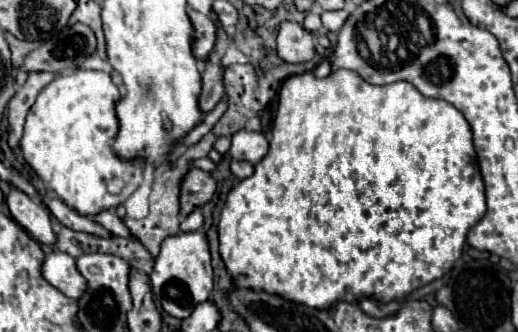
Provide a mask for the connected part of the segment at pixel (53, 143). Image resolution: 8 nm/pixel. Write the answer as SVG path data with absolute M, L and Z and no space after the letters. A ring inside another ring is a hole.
M77 69L45 85L25 121L21 137L25 161L43 179L47 191L57 193L81 215L95 215L125 203L143 181L147 161L143 157L121 159L113 151L113 139L119 131L115 113L119 99L119 87L109 73ZM117 181L119 187L115 189Z

